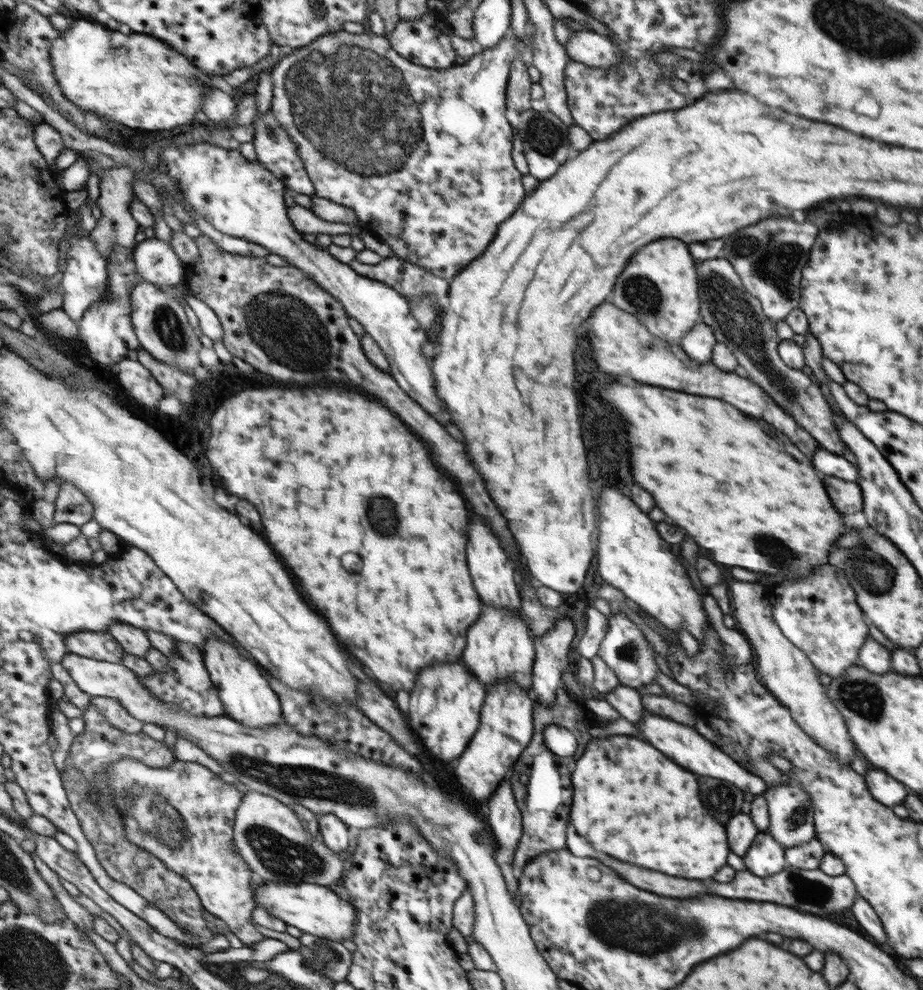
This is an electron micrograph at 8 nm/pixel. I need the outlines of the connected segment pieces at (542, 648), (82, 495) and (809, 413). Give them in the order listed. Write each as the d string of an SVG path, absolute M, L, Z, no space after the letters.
M561 618L547 635L534 639L533 694L543 705L551 705L563 672L569 666L568 651L576 628L568 618Z
M64 481L59 496L56 499L56 522L62 524L71 522L78 526L88 524L95 519L96 507L90 497L73 482Z
M719 256L714 260L700 261L698 264L698 296L700 297L700 315L702 322L715 334L719 343L727 345L735 354L740 366L747 370L748 379L758 384L797 420L828 452L844 456L847 444L836 434L832 412L822 395L820 385L814 384L800 370L794 370L779 356L781 338L772 320L768 320L761 302L742 286L742 280L736 274L732 262Z

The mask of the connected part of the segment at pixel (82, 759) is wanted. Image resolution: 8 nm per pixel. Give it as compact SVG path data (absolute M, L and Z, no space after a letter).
M95 704L85 712L84 719L85 732L75 739L71 756L65 764L63 779L66 781L73 808L83 824L85 834L89 841L98 847L103 867L110 877L132 886L152 904L169 914L172 920L181 924L188 934L196 936L199 949L218 935L232 933L225 920L206 908L199 892L190 881L172 871L158 856L140 848L126 836L123 809L116 802L115 788L111 785L109 771L120 767L122 760L127 756L156 768L170 768L178 761L173 746L165 741L154 740L145 733L130 734L116 728Z

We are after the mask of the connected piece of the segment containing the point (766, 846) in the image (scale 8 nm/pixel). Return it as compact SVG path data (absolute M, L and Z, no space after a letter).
M762 832L756 836L756 842L750 846L744 860L748 870L756 876L772 876L786 868L784 848L770 834Z

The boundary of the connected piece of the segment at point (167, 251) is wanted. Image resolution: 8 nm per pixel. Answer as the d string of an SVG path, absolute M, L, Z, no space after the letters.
M154 237L144 240L134 249L142 280L158 286L176 286L187 278L189 265L181 259L172 243Z

